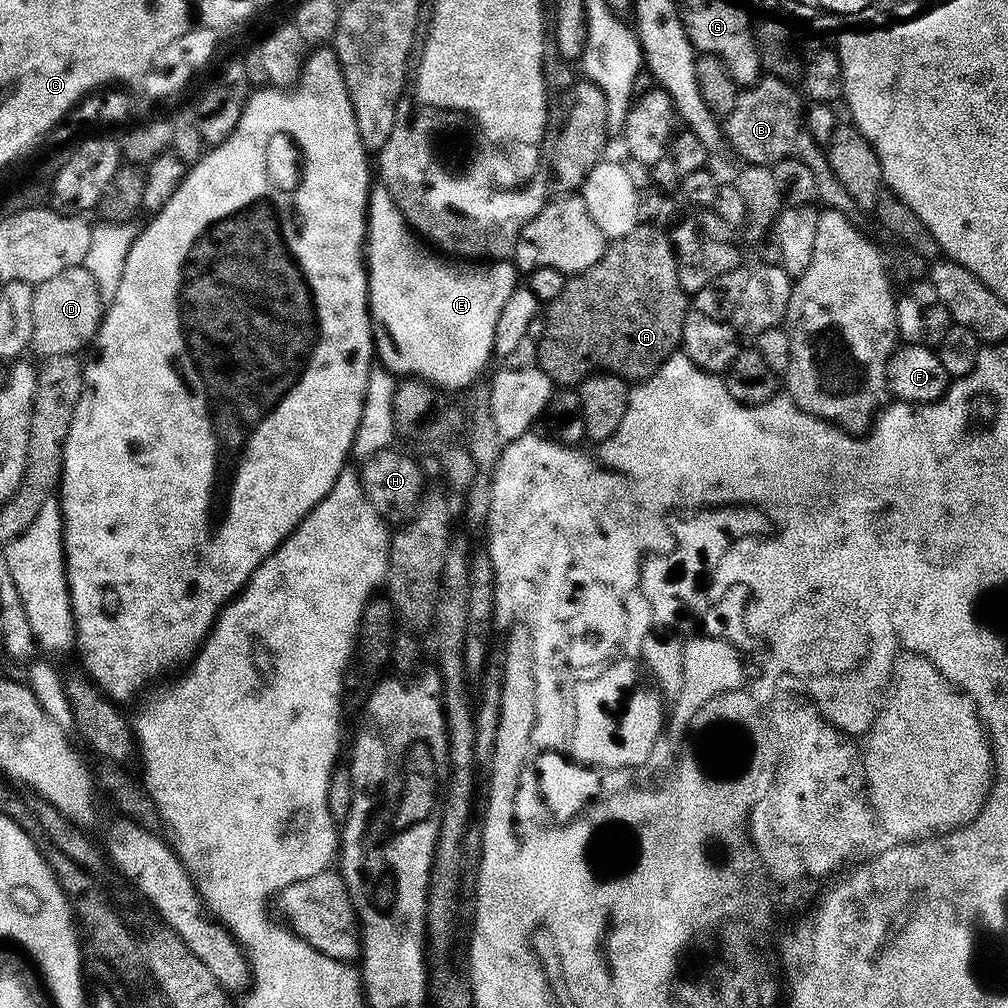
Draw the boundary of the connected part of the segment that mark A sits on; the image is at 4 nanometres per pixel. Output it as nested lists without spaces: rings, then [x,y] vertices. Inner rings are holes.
[[[641,226],[628,237],[609,243],[604,257],[590,270],[571,277],[562,296],[547,305],[543,317],[544,337],[538,340],[538,366],[552,379],[553,385],[579,386],[597,374],[643,382],[650,379],[670,357],[677,355],[684,342],[684,323],[688,320],[690,296],[680,285],[676,249],[669,233],[659,230],[656,226]]]

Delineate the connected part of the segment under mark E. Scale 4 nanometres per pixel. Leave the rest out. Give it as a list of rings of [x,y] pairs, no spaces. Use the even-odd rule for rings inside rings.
[[[373,187],[368,197],[366,267],[376,356],[382,367],[396,378],[422,380],[445,393],[468,390],[494,360],[498,318],[502,318],[506,302],[516,293],[518,269],[512,262],[457,262],[423,246],[428,247],[408,224],[388,189]]]

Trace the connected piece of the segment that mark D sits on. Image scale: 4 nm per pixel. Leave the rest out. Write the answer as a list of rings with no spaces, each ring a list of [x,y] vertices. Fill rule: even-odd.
[[[83,265],[58,274],[50,282],[37,285],[34,290],[33,351],[41,359],[79,355],[95,339],[106,316],[105,303],[98,286],[99,279]]]

